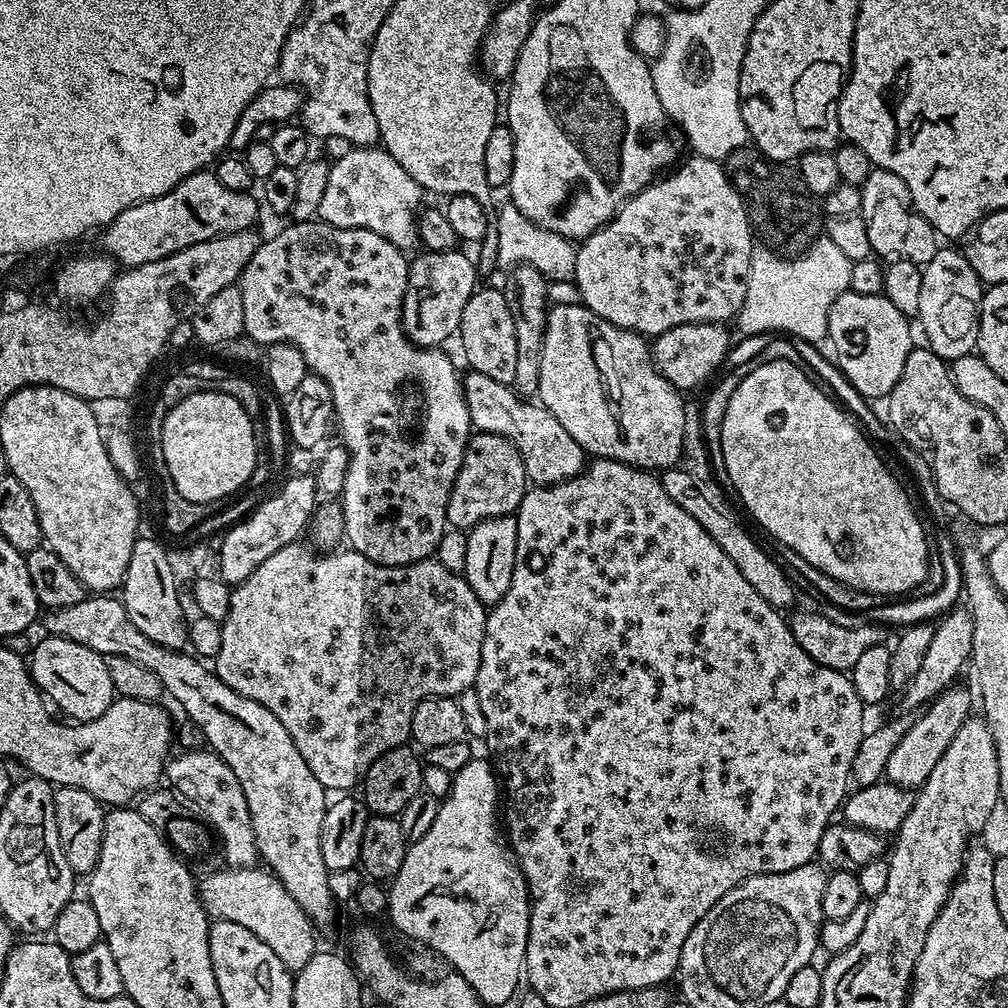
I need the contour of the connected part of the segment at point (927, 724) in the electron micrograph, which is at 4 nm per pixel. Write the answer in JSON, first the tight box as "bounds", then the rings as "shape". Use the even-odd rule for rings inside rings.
{"bounds":[884,686,974,790],"shape":[[[952,686],[929,703],[925,711],[919,715],[914,726],[906,732],[904,738],[890,754],[884,775],[889,783],[907,790],[921,787],[924,784],[930,770],[938,764],[938,759],[945,753],[946,747],[950,746],[955,734],[973,713],[971,710],[974,696],[970,690],[969,692],[964,688]]]}

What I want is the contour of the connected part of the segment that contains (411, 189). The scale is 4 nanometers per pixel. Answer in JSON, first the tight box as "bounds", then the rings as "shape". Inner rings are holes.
{"bounds":[318,146,422,250],"shape":[[[369,146],[366,148],[349,147],[335,161],[331,161],[326,178],[326,190],[322,197],[322,206],[318,213],[319,219],[330,226],[339,228],[365,228],[374,230],[374,234],[382,234],[386,242],[398,246],[402,250],[417,247],[418,244],[418,207],[416,203],[422,197],[422,189],[398,162],[383,147]]]}

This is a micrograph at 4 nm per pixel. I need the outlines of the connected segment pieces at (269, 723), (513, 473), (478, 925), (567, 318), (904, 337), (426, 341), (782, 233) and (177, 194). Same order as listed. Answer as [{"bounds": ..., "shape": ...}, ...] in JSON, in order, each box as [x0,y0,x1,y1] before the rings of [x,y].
[{"bounds":[42,595,338,924],"shape":[[[85,595],[84,600],[74,602],[74,606],[45,611],[42,624],[43,620],[43,631],[49,636],[70,638],[70,642],[90,646],[90,650],[105,658],[131,658],[156,675],[165,693],[180,703],[181,710],[208,739],[207,747],[234,770],[234,778],[238,778],[238,786],[242,786],[242,794],[246,794],[246,806],[250,806],[256,850],[259,859],[265,860],[267,871],[280,879],[290,898],[302,906],[313,924],[330,923],[336,916],[338,901],[330,894],[329,870],[326,862],[322,862],[320,835],[326,790],[322,782],[310,774],[310,766],[306,766],[302,754],[298,754],[294,738],[286,734],[286,726],[282,726],[262,702],[254,702],[254,698],[230,690],[203,659],[184,650],[150,642],[150,638],[130,622],[124,601],[115,595]]]},{"bounds":[446,432,526,530],"shape":[[[476,432],[469,435],[462,466],[454,478],[446,506],[446,518],[453,529],[469,530],[484,519],[513,515],[526,491],[522,458],[511,440],[498,434]]]},{"bounds":[387,758,532,1005],"shape":[[[474,758],[466,766],[451,777],[448,794],[440,800],[438,818],[434,818],[434,826],[422,834],[422,838],[411,841],[408,852],[404,855],[402,866],[398,874],[392,877],[390,887],[387,889],[388,906],[387,915],[392,915],[392,924],[404,936],[409,936],[412,940],[417,940],[420,944],[425,944],[432,952],[437,952],[446,963],[451,966],[464,981],[480,995],[481,1005],[504,1004],[512,995],[517,995],[516,987],[522,984],[522,973],[524,972],[524,959],[526,958],[526,942],[530,934],[530,910],[532,901],[528,894],[528,883],[522,874],[515,855],[510,851],[505,837],[502,835],[501,825],[498,823],[498,777],[493,765],[487,759],[480,760]]]},{"bounds":[538,303,686,470],"shape":[[[553,303],[547,309],[538,374],[538,400],[546,410],[550,410],[550,414],[554,414],[554,418],[558,418],[558,422],[562,422],[566,434],[570,434],[570,438],[574,438],[574,442],[593,457],[617,460],[645,470],[675,468],[681,463],[686,421],[686,400],[681,389],[675,388],[656,369],[645,337],[598,318],[598,314],[584,307],[583,303]]]},{"bounds":[826,290,914,401],"shape":[[[847,290],[830,306],[826,340],[827,343],[832,343],[832,348],[836,351],[834,363],[853,384],[858,394],[867,401],[883,401],[894,390],[898,378],[902,378],[902,366],[906,366],[906,358],[914,347],[912,328],[908,324],[911,324],[909,317],[904,316],[902,310],[896,309],[894,302],[890,302],[882,294],[875,296]]]},{"bounds":[400,248,478,348],"shape":[[[451,248],[445,252],[421,251],[421,256],[412,256],[408,266],[408,285],[406,294],[402,302],[400,311],[400,325],[408,335],[412,343],[419,348],[440,348],[448,339],[455,337],[460,330],[462,322],[462,310],[466,310],[466,302],[472,297],[473,292],[478,287],[477,261],[460,252],[456,248]]]},{"bounds":[723,146,822,258],"shape":[[[745,146],[734,150],[723,161],[728,181],[744,199],[744,209],[753,237],[777,256],[795,258],[804,255],[822,232],[822,212],[817,201],[787,163],[769,162],[755,147]]]},{"bounds":[103,171,256,268],"shape":[[[215,171],[195,172],[178,182],[174,190],[122,210],[122,214],[118,214],[118,218],[103,229],[103,251],[117,265],[137,268],[215,236],[251,229],[256,220],[256,200],[253,196],[247,192],[228,190],[219,182]]]}]

